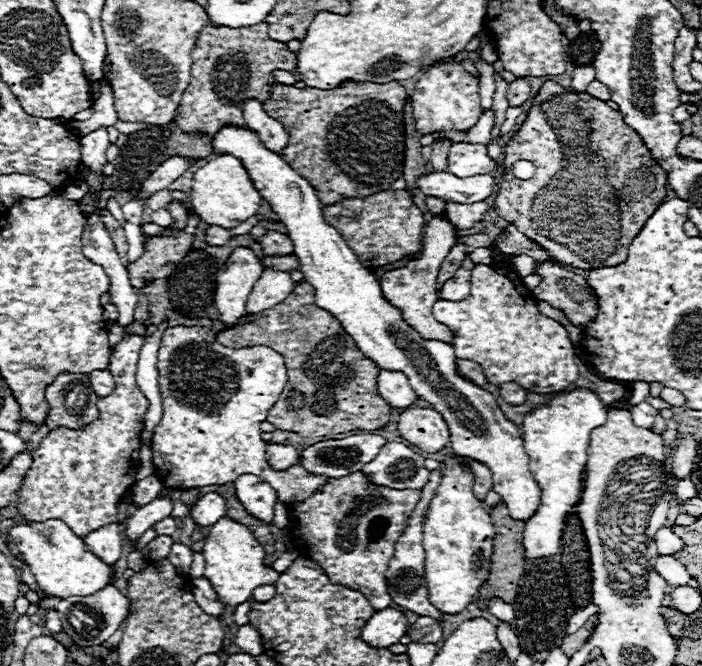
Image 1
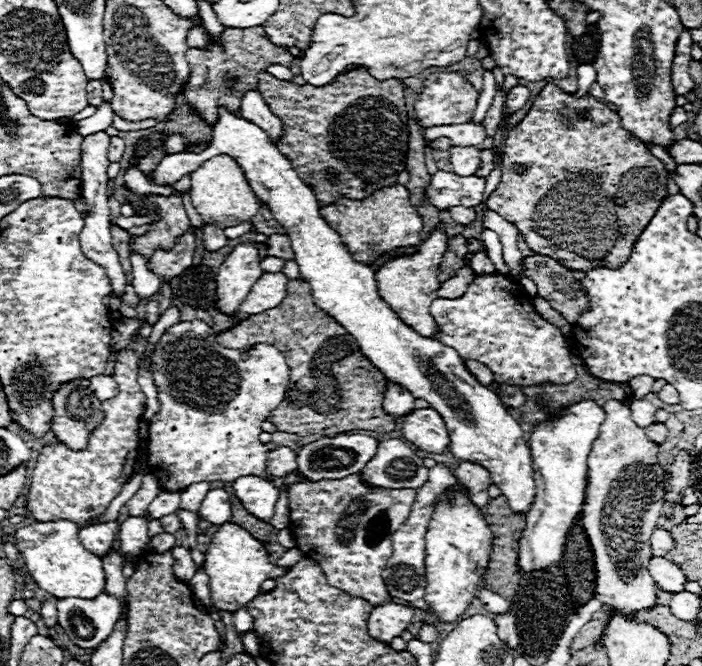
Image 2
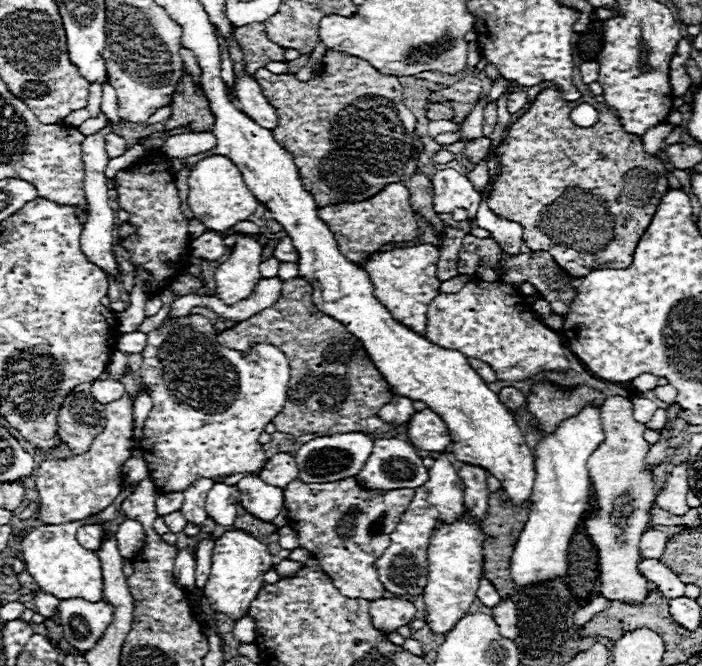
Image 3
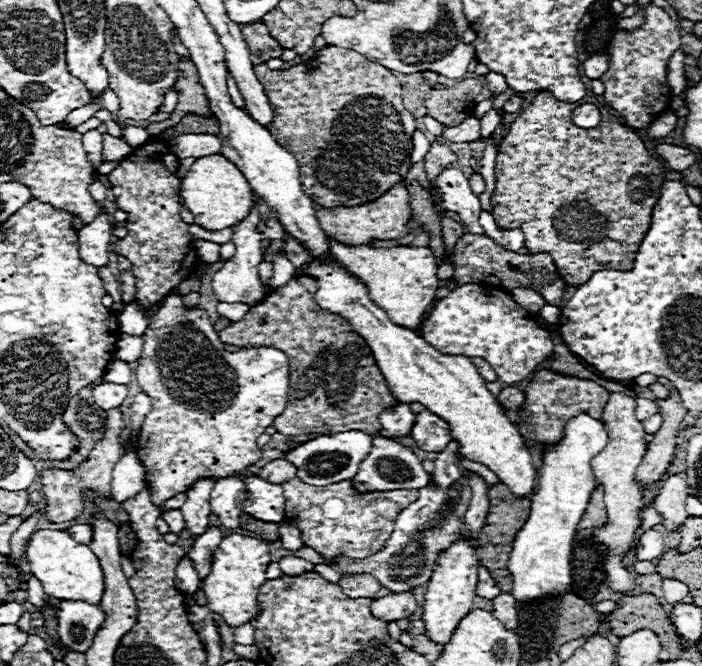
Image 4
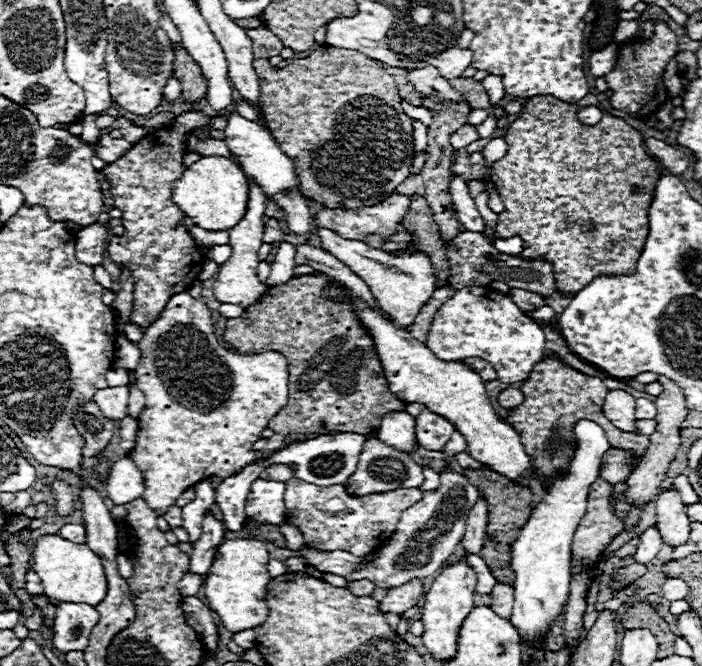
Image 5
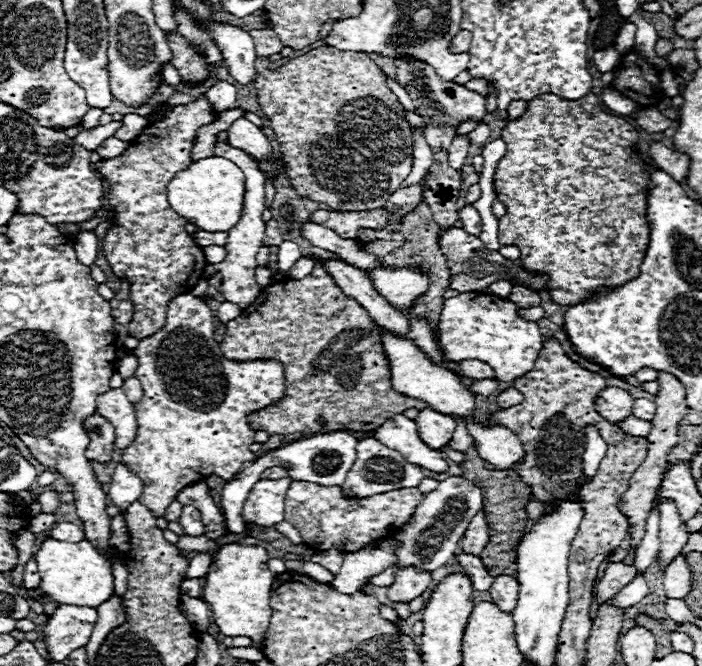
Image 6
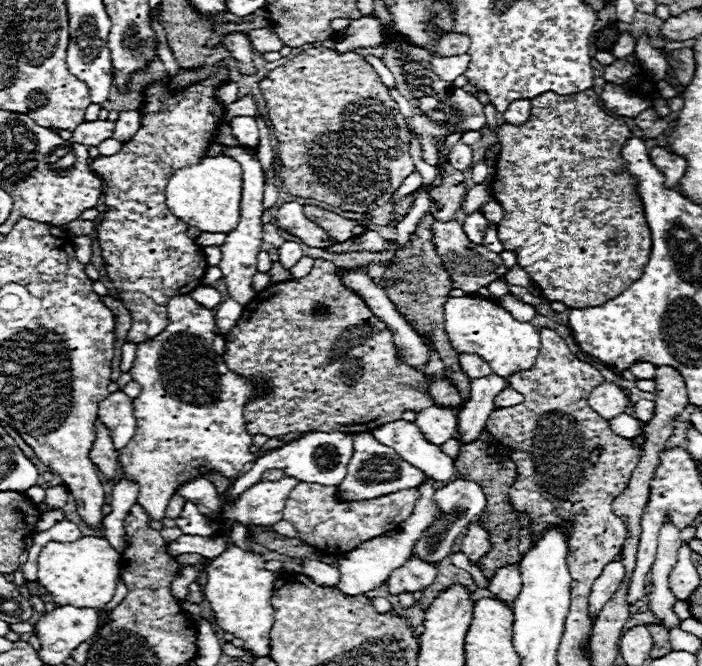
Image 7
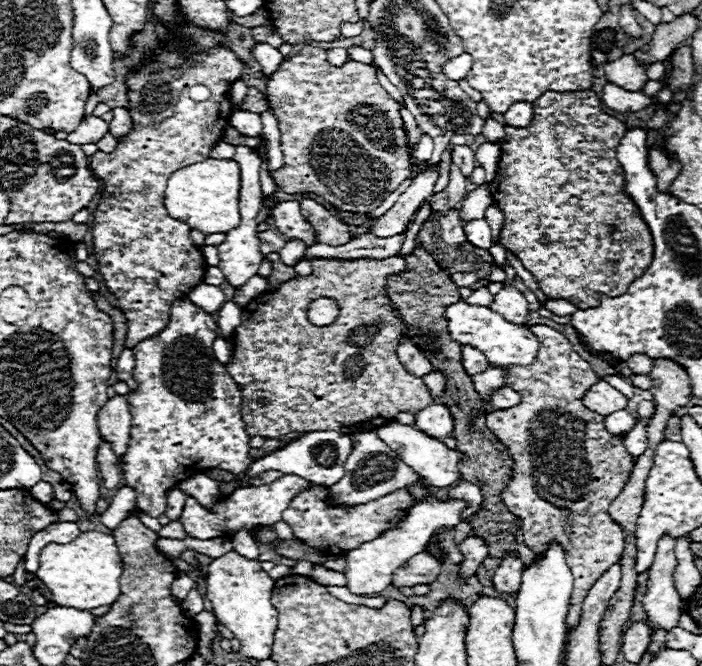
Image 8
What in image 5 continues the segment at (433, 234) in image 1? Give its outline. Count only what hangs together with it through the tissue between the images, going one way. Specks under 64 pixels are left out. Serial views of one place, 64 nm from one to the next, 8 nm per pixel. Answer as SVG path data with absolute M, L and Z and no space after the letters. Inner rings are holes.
M316 228L316 236L320 240L322 250L332 252L332 256L336 256L342 264L348 264L348 268L352 268L372 288L372 294L376 296L380 308L392 312L392 316L396 316L396 322L400 326L412 324L412 320L416 318L416 314L428 302L428 298L436 288L434 286L436 276L432 272L432 264L428 256L424 256L422 252L410 256L392 256L388 252L370 248L360 240L344 240L328 228Z

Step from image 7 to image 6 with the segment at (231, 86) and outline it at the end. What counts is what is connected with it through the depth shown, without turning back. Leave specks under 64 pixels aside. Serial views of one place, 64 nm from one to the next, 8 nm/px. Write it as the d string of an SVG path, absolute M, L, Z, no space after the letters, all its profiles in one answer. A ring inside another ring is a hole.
M222 80L222 82L216 82L212 88L208 88L206 96L208 96L210 104L212 104L218 112L222 112L222 110L226 110L226 108L230 108L230 106L234 104L236 92L238 92L238 88L236 88L234 84Z

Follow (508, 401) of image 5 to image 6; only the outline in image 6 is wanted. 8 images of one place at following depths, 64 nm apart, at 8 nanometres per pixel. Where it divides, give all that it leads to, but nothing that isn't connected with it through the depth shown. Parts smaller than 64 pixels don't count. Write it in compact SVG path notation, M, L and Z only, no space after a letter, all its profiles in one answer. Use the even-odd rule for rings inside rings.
M506 388L504 392L500 392L500 394L496 396L496 404L498 404L500 408L516 406L516 404L520 404L522 400L524 400L524 396L522 396L520 392L516 392L516 388Z

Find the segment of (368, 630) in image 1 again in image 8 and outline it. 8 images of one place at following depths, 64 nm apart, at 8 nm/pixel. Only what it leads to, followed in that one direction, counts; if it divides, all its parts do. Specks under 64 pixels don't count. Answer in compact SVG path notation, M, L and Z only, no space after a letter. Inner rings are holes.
M420 552L412 556L402 570L396 570L392 576L392 586L416 586L416 584L430 584L438 578L442 570L442 558Z

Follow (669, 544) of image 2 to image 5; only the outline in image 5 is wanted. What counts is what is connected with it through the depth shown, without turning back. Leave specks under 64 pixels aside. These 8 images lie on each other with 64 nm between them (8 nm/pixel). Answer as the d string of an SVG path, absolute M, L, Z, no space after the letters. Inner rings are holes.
M650 526L642 536L640 536L640 544L636 548L636 554L634 554L634 560L638 564L648 564L652 562L652 558L660 552L663 544L663 540L658 532L656 526Z

